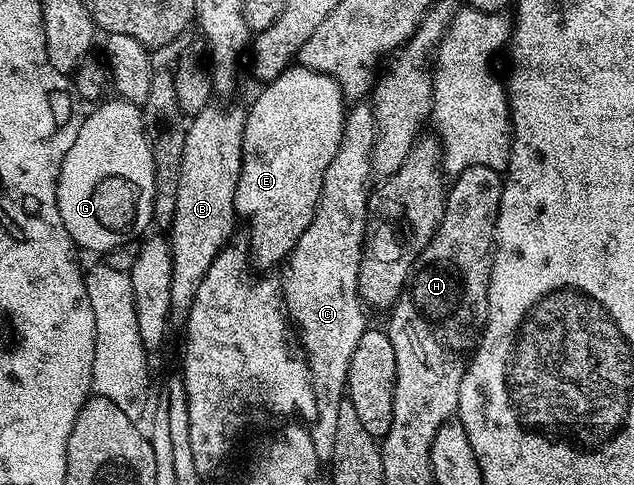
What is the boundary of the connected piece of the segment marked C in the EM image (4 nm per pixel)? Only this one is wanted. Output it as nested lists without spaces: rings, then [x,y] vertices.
[[[367,102],[352,103],[343,122],[341,146],[337,154],[333,154],[329,170],[325,170],[313,222],[309,222],[305,234],[297,238],[297,246],[293,246],[282,269],[283,306],[297,333],[298,343],[299,340],[303,343],[301,352],[307,362],[307,371],[311,373],[316,410],[309,431],[320,462],[330,461],[333,454],[337,410],[347,391],[349,362],[357,342],[361,342],[361,334],[365,334],[369,327],[363,313],[365,305],[359,296],[359,267],[363,242],[367,239],[367,202],[373,181],[371,155],[374,141],[374,107]]]

